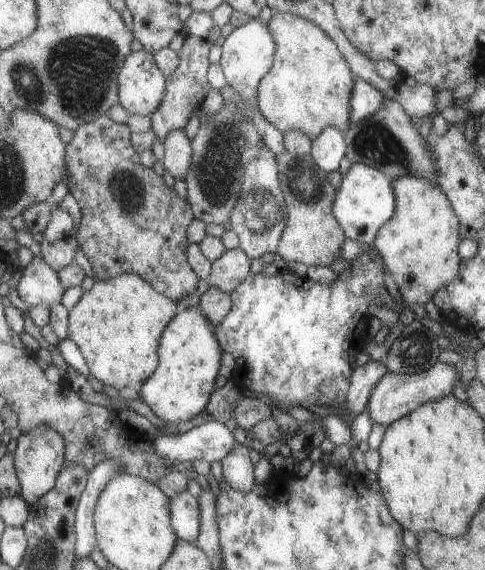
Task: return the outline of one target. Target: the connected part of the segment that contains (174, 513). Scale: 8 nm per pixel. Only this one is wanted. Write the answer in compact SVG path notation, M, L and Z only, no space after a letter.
M188 491L170 498L171 524L178 538L195 543L200 534L199 501Z

